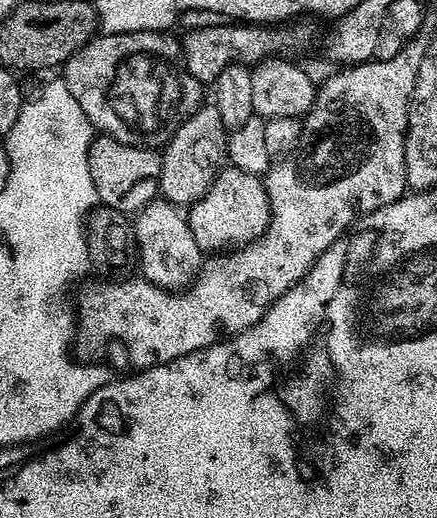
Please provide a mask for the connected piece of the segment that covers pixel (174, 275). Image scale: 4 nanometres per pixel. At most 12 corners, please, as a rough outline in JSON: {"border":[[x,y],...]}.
{"border":[[172,202],[137,211],[140,273],[165,290],[192,286],[203,252]]}

